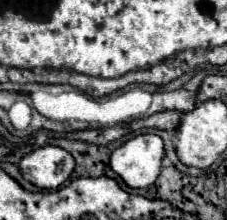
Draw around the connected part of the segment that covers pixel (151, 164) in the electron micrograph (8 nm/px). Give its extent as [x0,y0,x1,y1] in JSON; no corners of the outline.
[110,135,164,189]

